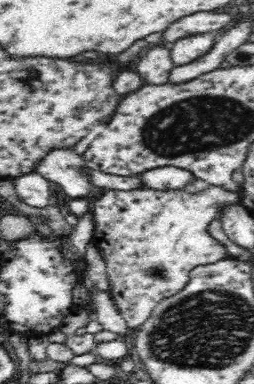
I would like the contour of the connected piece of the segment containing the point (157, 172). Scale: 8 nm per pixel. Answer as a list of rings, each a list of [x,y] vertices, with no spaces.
[[[163,166],[145,171],[137,177],[140,177],[143,182],[140,188],[157,189],[157,191],[176,191],[176,189],[185,188],[186,185],[196,180],[190,171],[174,166]]]

